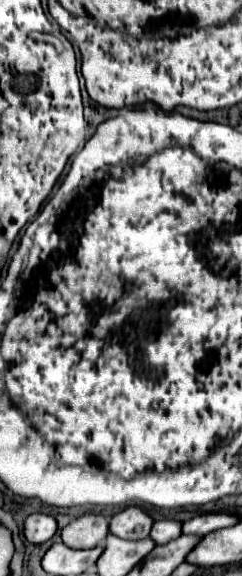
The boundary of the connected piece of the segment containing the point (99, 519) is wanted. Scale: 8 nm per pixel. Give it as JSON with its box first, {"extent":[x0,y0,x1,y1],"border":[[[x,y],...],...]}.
{"extent":[60,513,108,549],"border":[[[86,513],[66,525],[60,533],[62,543],[72,549],[92,549],[100,547],[108,535],[108,523],[102,515]]]}

